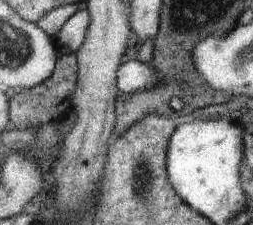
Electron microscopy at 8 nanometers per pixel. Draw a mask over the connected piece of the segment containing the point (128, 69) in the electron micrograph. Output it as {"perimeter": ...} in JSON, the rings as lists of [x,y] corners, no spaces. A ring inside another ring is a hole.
{"perimeter":[[[137,60],[125,61],[116,73],[116,86],[123,93],[141,91],[154,86],[161,77],[148,63],[147,65]]]}

